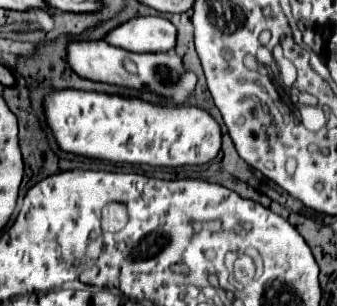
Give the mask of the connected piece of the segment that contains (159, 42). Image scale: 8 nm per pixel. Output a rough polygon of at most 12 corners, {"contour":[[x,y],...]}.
{"contour":[[134,17],[104,41],[126,51],[170,51],[176,27],[164,17]]}

